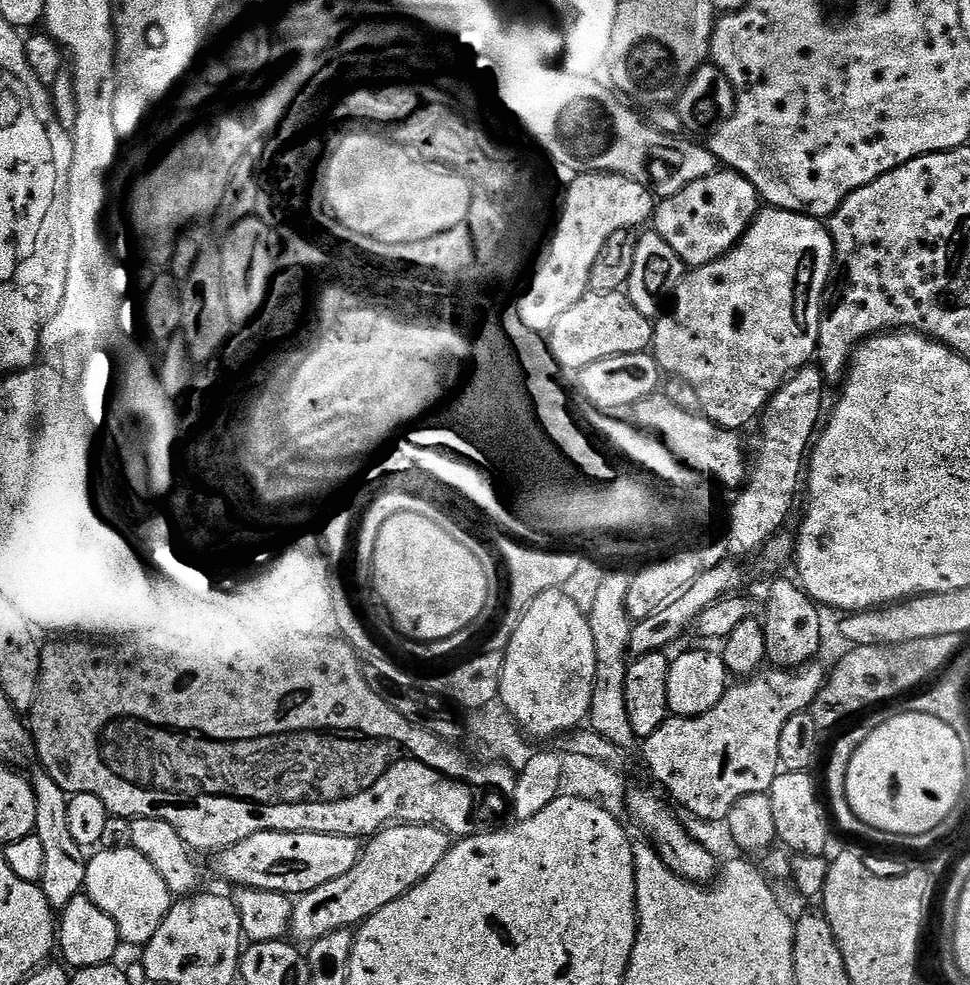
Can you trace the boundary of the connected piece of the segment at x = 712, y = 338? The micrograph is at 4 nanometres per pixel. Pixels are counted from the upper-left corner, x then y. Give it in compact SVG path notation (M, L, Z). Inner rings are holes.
M765 207L753 221L747 236L730 252L720 260L695 269L687 277L685 283L680 285L680 291L674 297L676 309L672 312L672 320L660 318L654 324L654 355L661 369L672 376L677 376L677 381L696 388L702 401L703 415L714 421L718 426L733 430L744 430L744 427L754 421L763 413L769 400L775 395L785 381L801 368L809 363L811 356L817 355L820 347L820 331L824 326L826 307L824 308L824 291L828 288L828 279L832 276L832 267L838 264L838 249L836 241L832 239L831 231L824 228L815 216L803 216L797 212L787 212L781 208Z

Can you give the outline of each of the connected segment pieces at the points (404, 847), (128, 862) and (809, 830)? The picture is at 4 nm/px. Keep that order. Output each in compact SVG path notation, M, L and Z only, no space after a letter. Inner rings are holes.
M396 823L393 826L382 828L367 841L366 847L360 855L359 863L354 866L354 870L350 870L350 874L344 874L342 878L328 882L326 886L318 886L318 890L310 890L295 901L292 909L291 939L307 946L313 940L318 940L328 934L355 929L374 914L378 914L378 910L382 910L382 906L390 906L390 902L402 898L410 889L422 883L438 866L438 862L442 862L442 858L446 858L449 847L449 833L440 828L431 828L428 824Z
M100 850L96 857L87 861L83 891L92 899L94 906L102 910L118 926L118 934L125 945L143 946L158 934L158 926L172 909L174 897L162 882L162 876L138 850Z
M781 771L780 775L776 777L776 781L772 783L772 791L768 793L770 798L770 806L774 806L774 826L776 827L776 839L789 853L799 854L801 856L824 856L828 848L828 820L830 824L830 816L826 811L825 801L822 799L822 792L816 789L816 784L812 781L813 777L806 772L786 772Z

